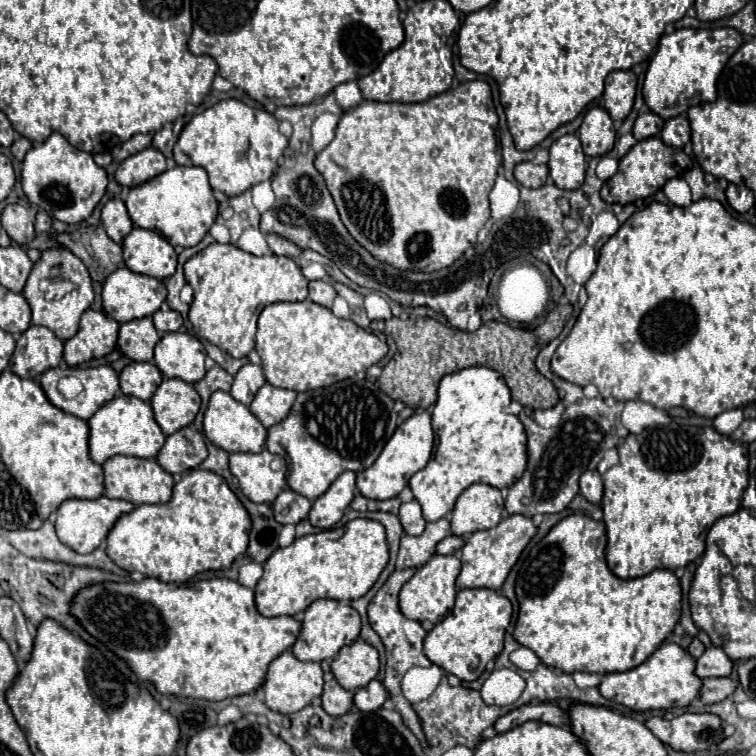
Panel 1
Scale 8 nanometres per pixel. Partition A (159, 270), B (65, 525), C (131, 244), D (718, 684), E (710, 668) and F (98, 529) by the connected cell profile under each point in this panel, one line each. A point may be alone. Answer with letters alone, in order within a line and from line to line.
A C
B F
D
E

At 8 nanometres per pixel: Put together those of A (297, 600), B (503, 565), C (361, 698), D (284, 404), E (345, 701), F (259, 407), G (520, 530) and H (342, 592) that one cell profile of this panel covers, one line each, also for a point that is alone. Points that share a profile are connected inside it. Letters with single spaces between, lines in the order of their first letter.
A H
B G
C
D F
E

